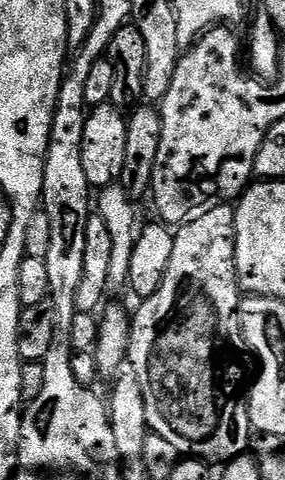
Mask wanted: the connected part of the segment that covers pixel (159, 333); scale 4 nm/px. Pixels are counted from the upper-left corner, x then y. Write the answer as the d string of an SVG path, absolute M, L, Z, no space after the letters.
M228 205L210 209L184 224L175 236L170 269L166 269L158 293L143 300L136 315L134 311L131 316L127 362L131 374L136 375L142 385L151 434L166 437L166 441L170 441L170 445L174 445L184 457L205 461L236 459L249 450L254 428L248 412L250 352L244 330L240 328L242 292L236 276L235 210Z

